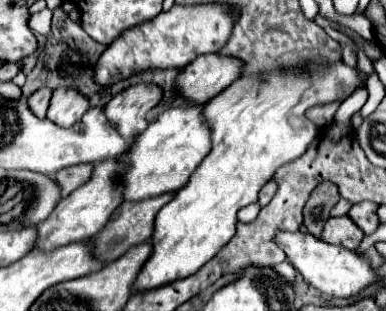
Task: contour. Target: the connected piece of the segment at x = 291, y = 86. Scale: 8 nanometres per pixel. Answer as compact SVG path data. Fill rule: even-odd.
M339 61L315 73L301 73L299 69L291 69L291 71L273 71L269 75L239 77L219 95L211 97L203 105L205 125L211 131L211 151L193 171L187 185L175 191L173 199L157 213L153 237L151 237L153 253L133 281L133 293L153 291L173 281L185 279L197 273L209 259L213 259L217 251L235 235L237 211L249 203L255 203L259 189L273 177L273 173L281 165L301 157L309 147L309 143L313 141L313 137L317 137L317 133L321 131L309 119L305 119L305 111L313 105L325 105L335 99L343 101L359 85L361 81L357 73L351 67L347 67L343 61Z

